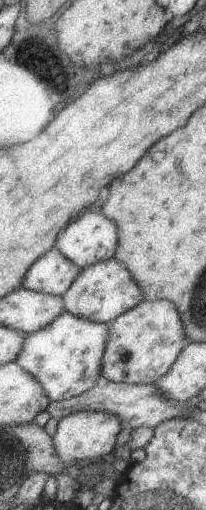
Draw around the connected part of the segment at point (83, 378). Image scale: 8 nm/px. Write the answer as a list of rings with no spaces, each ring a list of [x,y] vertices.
[[[66,312],[54,323],[31,333],[19,361],[46,388],[53,401],[71,400],[105,382],[104,358],[112,337],[110,322],[97,322]]]

